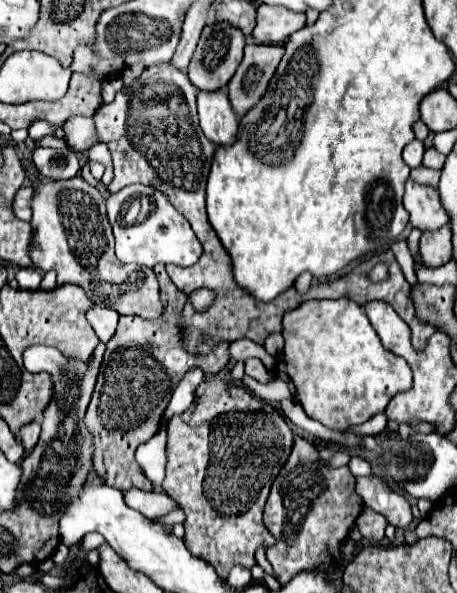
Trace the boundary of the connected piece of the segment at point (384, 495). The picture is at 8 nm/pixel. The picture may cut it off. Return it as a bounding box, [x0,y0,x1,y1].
[357,475,413,529]

